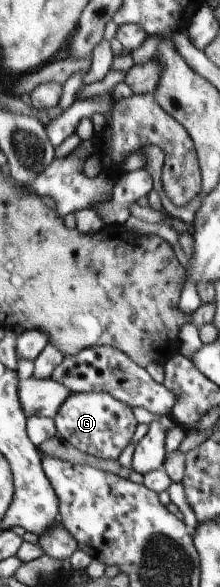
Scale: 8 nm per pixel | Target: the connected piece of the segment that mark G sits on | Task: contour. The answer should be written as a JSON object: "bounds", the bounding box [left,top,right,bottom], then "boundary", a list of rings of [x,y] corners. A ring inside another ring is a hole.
{"bounds":[51,391,137,459],"boundary":[[[102,391],[70,392],[51,420],[60,439],[72,444],[82,453],[102,459],[116,459],[131,441],[137,425],[132,410],[127,405]]]}

